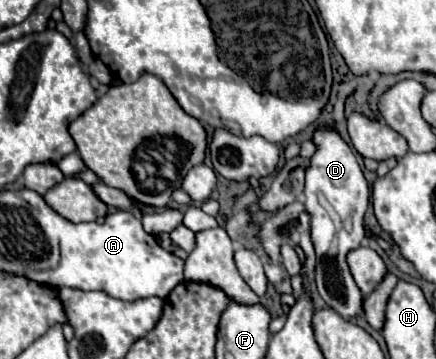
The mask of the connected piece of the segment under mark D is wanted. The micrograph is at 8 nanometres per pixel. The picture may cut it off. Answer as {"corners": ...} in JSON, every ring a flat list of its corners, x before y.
{"corners":[[331,128,315,132,317,152,311,158,305,178,305,212,311,216,311,242,317,254,315,286,319,296,339,316,355,320,363,316,363,294,353,282,347,266,349,250,355,250,365,240,363,216,369,206,369,186,357,164,353,150]]}

